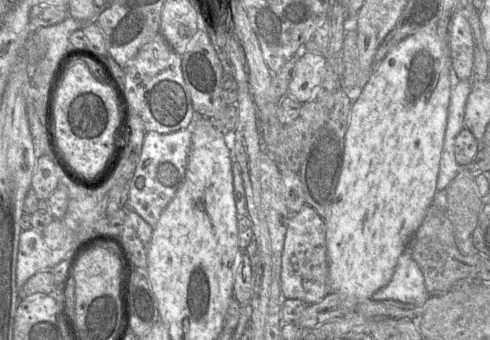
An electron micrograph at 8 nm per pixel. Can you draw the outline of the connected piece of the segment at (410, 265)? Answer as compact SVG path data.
M404 251L397 260L391 280L384 287L377 290L370 299L422 304L428 297L429 294L420 267L410 253Z

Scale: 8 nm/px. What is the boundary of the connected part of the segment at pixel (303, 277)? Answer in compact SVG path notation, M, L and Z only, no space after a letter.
M307 204L287 222L281 257L281 291L286 299L299 299L306 304L320 302L331 292L327 250L327 225Z

